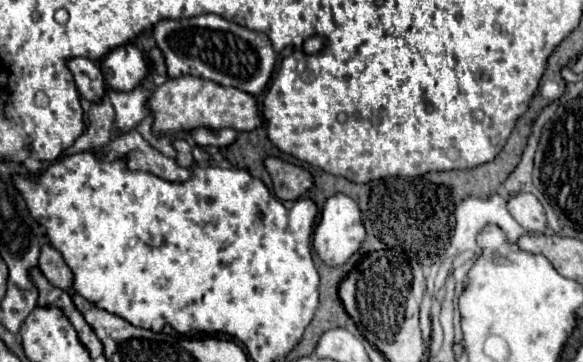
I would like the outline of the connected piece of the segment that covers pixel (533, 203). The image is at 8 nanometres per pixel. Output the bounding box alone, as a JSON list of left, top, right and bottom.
[506,192,546,232]

